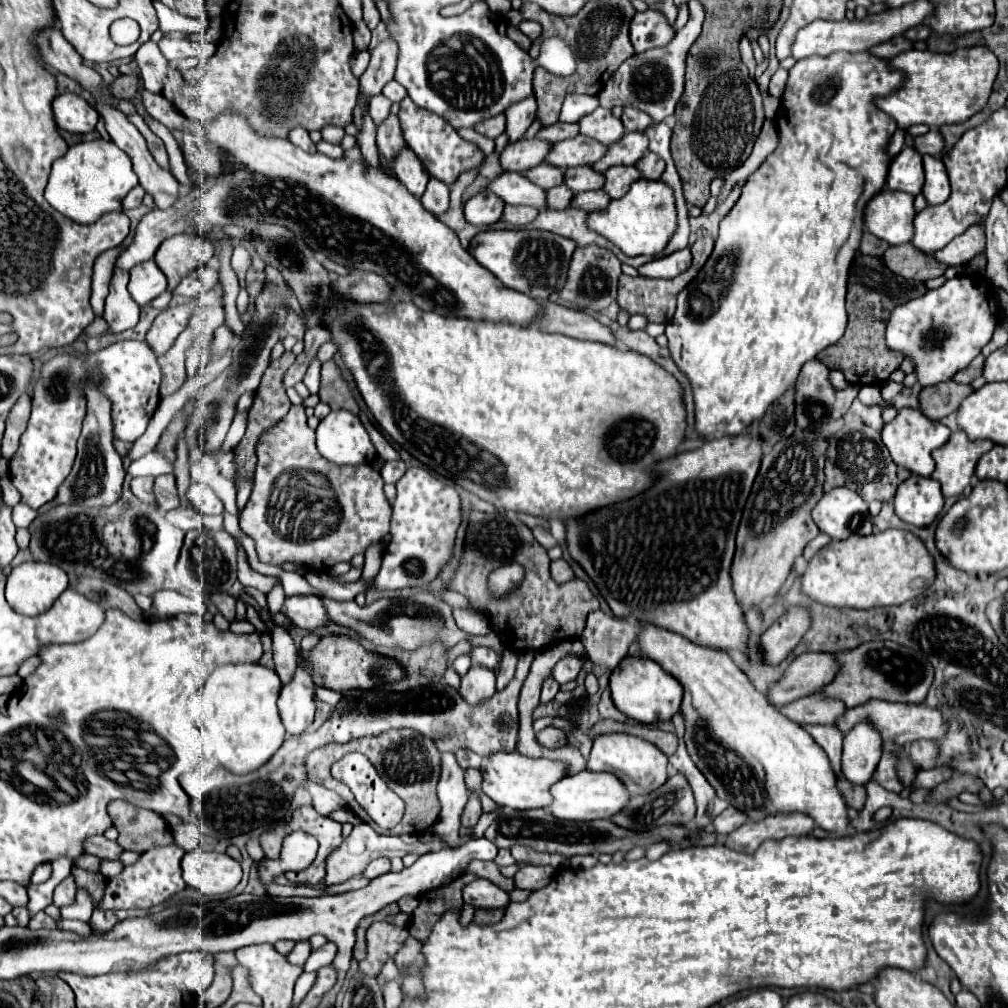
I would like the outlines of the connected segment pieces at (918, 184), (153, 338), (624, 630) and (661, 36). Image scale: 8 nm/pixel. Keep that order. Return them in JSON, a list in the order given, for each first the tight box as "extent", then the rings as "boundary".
[{"extent":[886,147,924,195],"boundary":[[[904,147],[892,161],[888,169],[886,187],[892,191],[904,191],[910,195],[918,195],[924,185],[924,169],[922,155],[912,147]]]},{"extent":[146,303,194,355],"boundary":[[[190,303],[178,305],[178,307],[168,307],[154,319],[150,331],[146,333],[146,341],[148,341],[148,345],[152,345],[154,353],[162,355],[170,349],[170,345],[178,339],[178,335],[188,327],[192,311],[194,311],[194,307]]]},{"extent":[580,611,638,669],"boundary":[[[594,611],[588,615],[586,629],[580,635],[580,641],[594,665],[614,669],[628,655],[628,647],[636,635],[638,625],[634,621]]]},{"extent":[630,9,674,53],"boundary":[[[646,9],[636,13],[630,21],[630,43],[636,53],[652,47],[662,47],[674,37],[674,31],[660,11]]]}]

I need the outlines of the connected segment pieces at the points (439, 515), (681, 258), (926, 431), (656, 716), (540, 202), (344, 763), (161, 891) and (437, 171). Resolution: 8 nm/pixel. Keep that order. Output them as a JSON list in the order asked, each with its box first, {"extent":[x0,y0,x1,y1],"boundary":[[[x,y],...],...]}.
[{"extent":[372,466,460,591],"boundary":[[[413,466],[396,483],[398,495],[392,503],[392,541],[382,555],[382,567],[372,581],[372,587],[394,591],[404,587],[424,585],[434,579],[442,563],[450,557],[456,529],[460,525],[460,497],[450,479],[422,466]]]},{"extent":[638,249,692,279],"boundary":[[[680,249],[674,251],[662,259],[654,259],[642,267],[638,267],[638,273],[644,277],[660,277],[660,279],[672,279],[680,273],[684,273],[692,263],[692,255],[690,249]]]},{"extent":[882,409,950,477],"boundary":[[[902,409],[898,417],[890,423],[884,425],[882,429],[882,441],[888,447],[892,459],[896,465],[920,475],[920,477],[930,477],[934,471],[934,459],[932,451],[942,447],[950,439],[950,429],[942,425],[940,421],[928,421],[918,409]]]},{"extent":[610,657,682,723],"boundary":[[[626,657],[618,669],[610,675],[610,693],[616,709],[638,723],[658,723],[670,721],[678,713],[682,703],[682,685],[666,673],[658,663],[644,657]]]},{"extent":[486,173,544,209],"boundary":[[[500,173],[486,185],[486,191],[498,195],[506,205],[530,205],[544,209],[544,189],[526,181],[526,177],[520,173]]]},{"extent":[332,753,404,829],"boundary":[[[350,753],[350,755],[344,755],[340,761],[336,761],[332,765],[332,775],[340,781],[344,781],[350,791],[354,793],[356,801],[364,807],[364,811],[374,819],[376,825],[380,827],[388,827],[392,829],[396,823],[400,823],[402,815],[404,815],[404,801],[392,791],[388,789],[388,785],[380,779],[380,775],[376,773],[374,765],[364,757],[364,755],[358,755],[358,753]]]},{"extent":[98,843,186,911],"boundary":[[[176,843],[148,849],[146,853],[140,855],[140,859],[134,865],[124,867],[114,879],[106,883],[104,899],[98,903],[98,907],[104,911],[108,909],[114,909],[114,911],[116,909],[150,909],[152,905],[158,905],[170,899],[172,895],[180,893],[186,887],[182,879],[182,867],[180,867],[184,853],[186,851],[178,847]]]},{"extent":[400,97,484,183],"boundary":[[[410,97],[400,101],[400,125],[402,125],[402,133],[406,139],[406,145],[416,153],[416,157],[424,163],[424,167],[428,169],[428,173],[444,183],[452,183],[456,181],[456,177],[466,171],[466,169],[474,169],[480,165],[480,161],[484,159],[484,153],[470,141],[464,141],[456,129],[452,129],[448,125],[446,119],[442,119],[440,115],[418,107]]]}]

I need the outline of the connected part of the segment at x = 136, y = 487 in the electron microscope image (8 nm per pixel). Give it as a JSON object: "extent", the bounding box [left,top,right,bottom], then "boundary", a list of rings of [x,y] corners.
{"extent":[132,477,156,505],"boundary":[[[134,477],[132,479],[132,493],[148,505],[156,505],[152,487],[154,487],[154,477]]]}

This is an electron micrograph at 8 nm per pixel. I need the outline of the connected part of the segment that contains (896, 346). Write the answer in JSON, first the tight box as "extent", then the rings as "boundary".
{"extent":[886,275,998,387],"boundary":[[[962,275],[946,281],[938,289],[926,291],[918,299],[894,307],[886,325],[886,347],[890,351],[902,353],[904,357],[910,357],[914,361],[914,373],[918,377],[918,383],[926,387],[952,379],[954,373],[964,369],[976,355],[980,355],[982,347],[992,339],[996,325],[998,325],[998,303],[994,299],[992,283],[982,277]]]}

